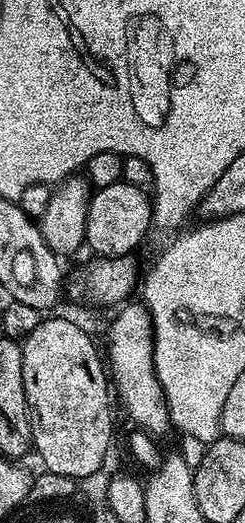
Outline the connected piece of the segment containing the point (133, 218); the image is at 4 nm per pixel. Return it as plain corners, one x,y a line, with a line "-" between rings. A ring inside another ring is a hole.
123,180
113,187
94,190
87,212
86,248
92,249
95,257
126,257
134,254
135,248
153,229
153,201
148,190
138,189

